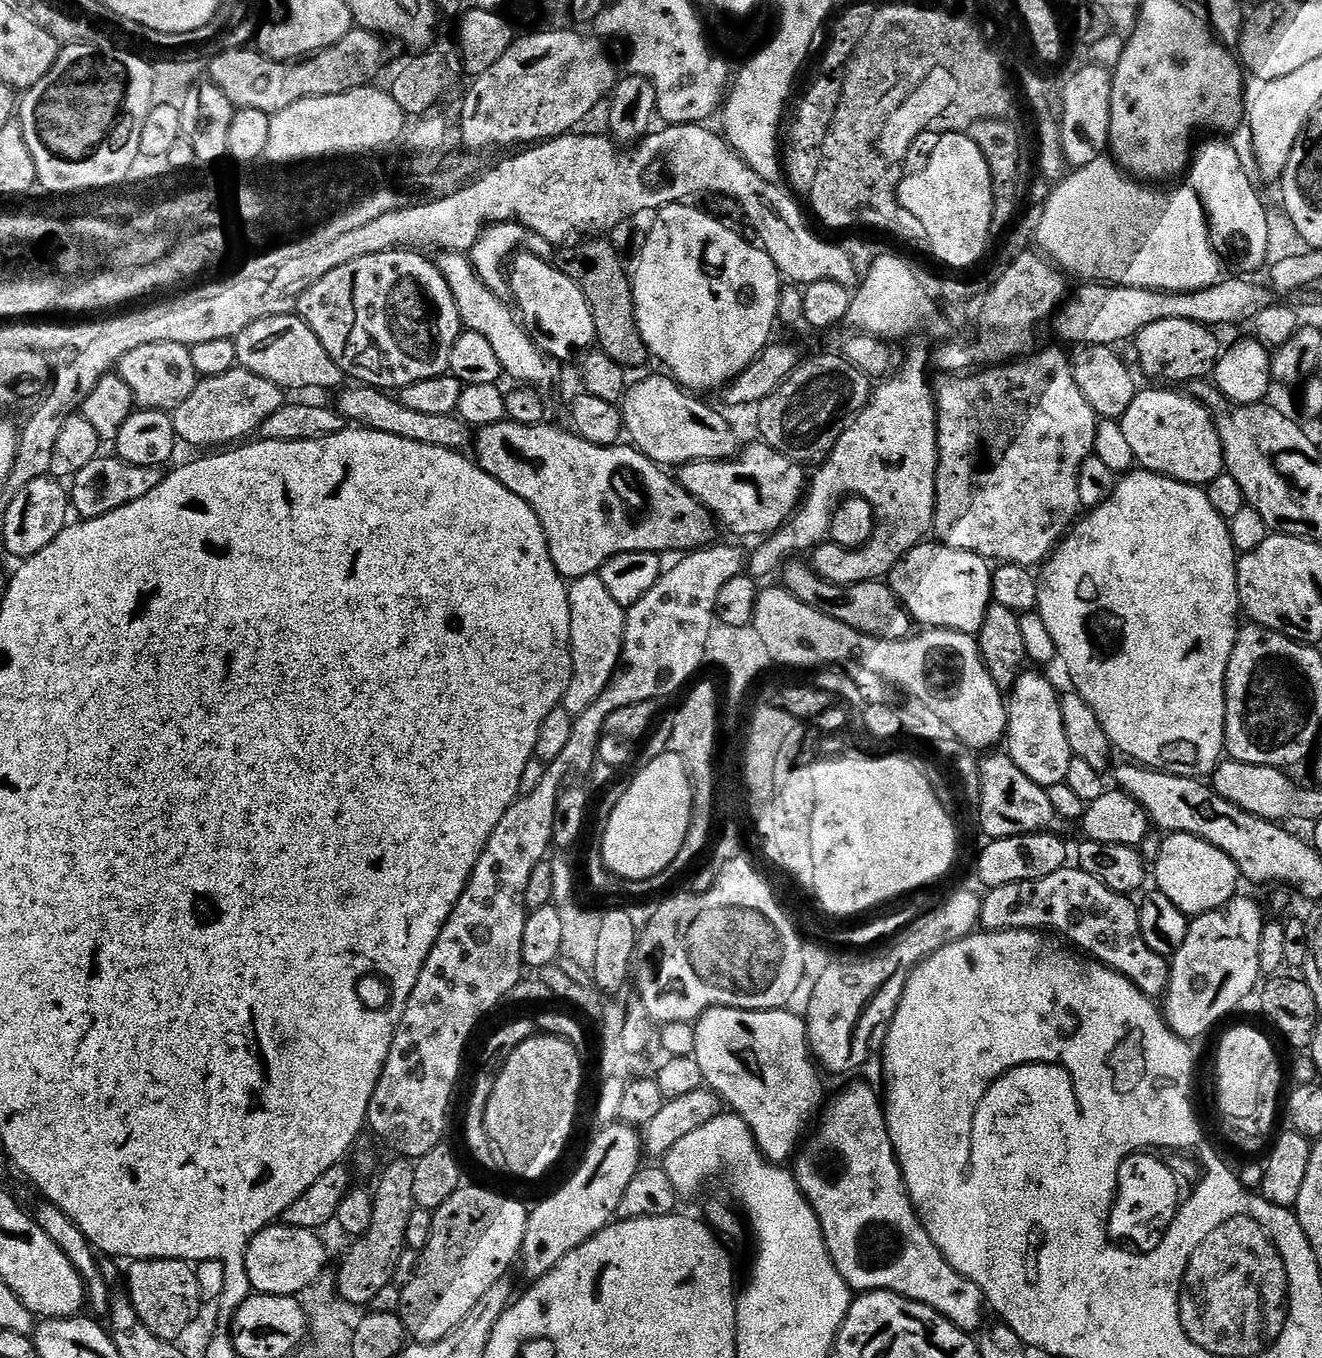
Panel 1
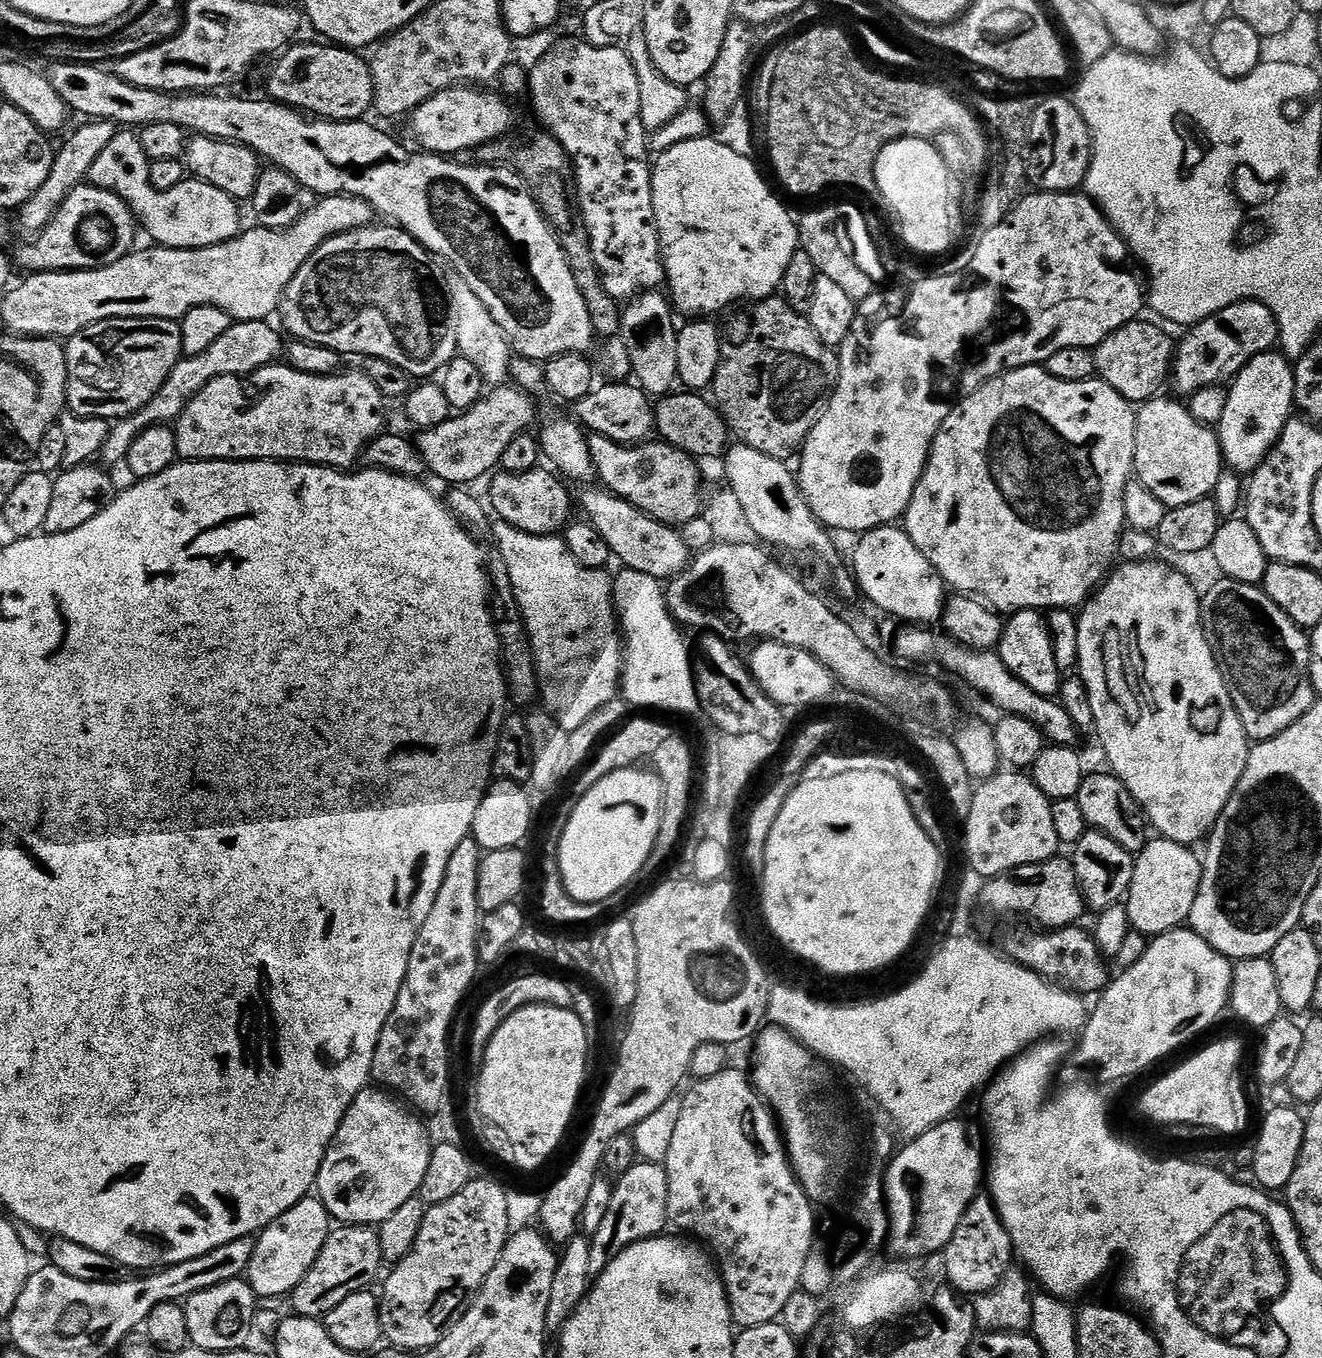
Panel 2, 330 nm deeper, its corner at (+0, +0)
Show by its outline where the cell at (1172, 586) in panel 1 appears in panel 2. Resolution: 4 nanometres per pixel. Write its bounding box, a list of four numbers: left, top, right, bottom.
[1076,559,1250,846]

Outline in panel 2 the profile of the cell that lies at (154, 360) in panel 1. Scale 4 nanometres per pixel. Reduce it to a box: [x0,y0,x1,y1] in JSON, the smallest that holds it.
[67,320,182,422]

